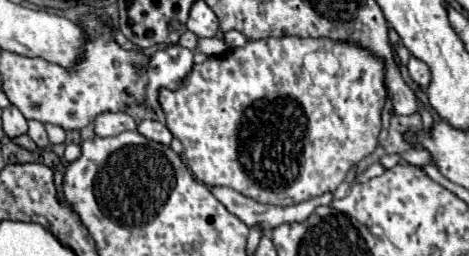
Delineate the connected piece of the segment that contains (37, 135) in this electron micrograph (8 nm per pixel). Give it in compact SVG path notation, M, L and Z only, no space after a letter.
M28 121L28 135L38 147L48 147L50 145L46 129L44 129L44 125L40 125L40 121Z

